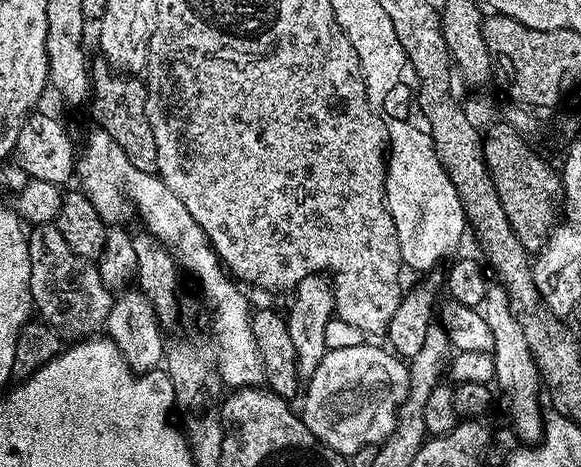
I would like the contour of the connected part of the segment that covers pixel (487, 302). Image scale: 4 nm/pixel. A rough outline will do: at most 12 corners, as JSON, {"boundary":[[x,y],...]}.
{"boundary":[[502,284],[488,286],[495,380],[520,441],[543,439],[539,367]]}

